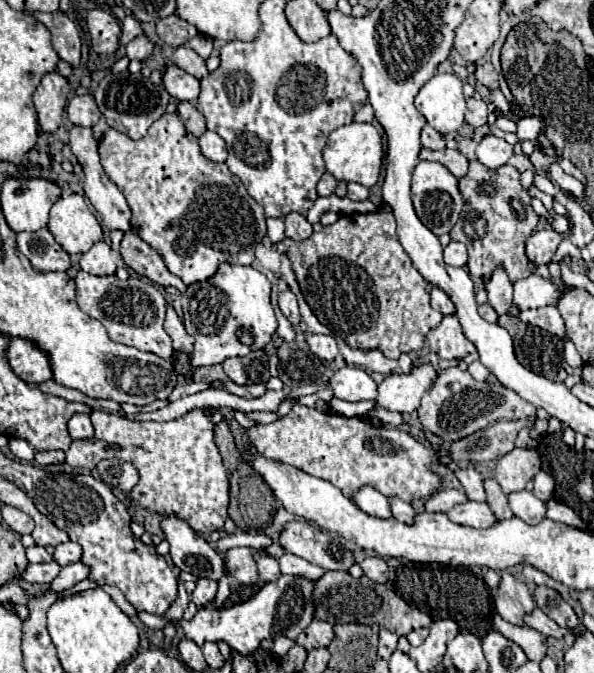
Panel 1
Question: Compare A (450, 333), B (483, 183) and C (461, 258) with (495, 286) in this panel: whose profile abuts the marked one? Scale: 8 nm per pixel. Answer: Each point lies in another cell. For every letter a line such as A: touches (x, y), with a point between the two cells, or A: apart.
A: apart
B: touches (505, 273)
C: apart

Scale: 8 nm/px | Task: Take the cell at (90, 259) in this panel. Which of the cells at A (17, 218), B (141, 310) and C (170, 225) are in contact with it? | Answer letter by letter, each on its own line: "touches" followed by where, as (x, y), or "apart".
A: apart
B: touches (93, 274)
C: apart

